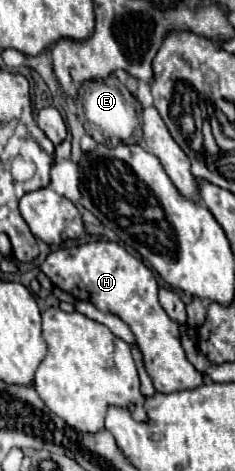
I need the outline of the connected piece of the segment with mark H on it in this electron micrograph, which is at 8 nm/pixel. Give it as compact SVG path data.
M110 240L86 242L74 248L54 250L46 256L40 270L52 280L52 284L76 300L92 302L98 310L116 314L124 320L140 346L146 362L146 370L154 382L156 392L192 390L204 382L204 376L188 362L180 344L178 324L164 312L158 302L158 284L154 274L142 260L134 258L126 248Z

